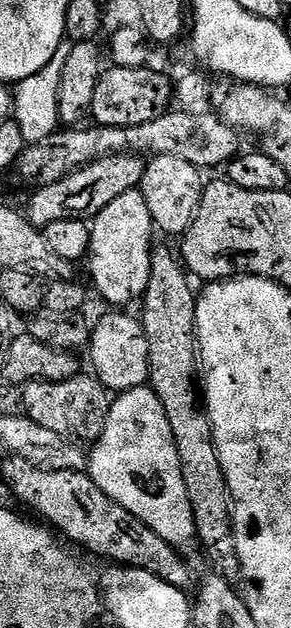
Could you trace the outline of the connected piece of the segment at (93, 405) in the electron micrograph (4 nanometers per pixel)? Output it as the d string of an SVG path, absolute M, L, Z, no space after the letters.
M82 373L71 381L54 383L37 379L21 387L21 396L25 406L24 414L28 415L31 421L43 425L43 429L51 429L51 433L59 433L59 437L69 439L73 443L96 443L107 425L111 392L92 373Z

